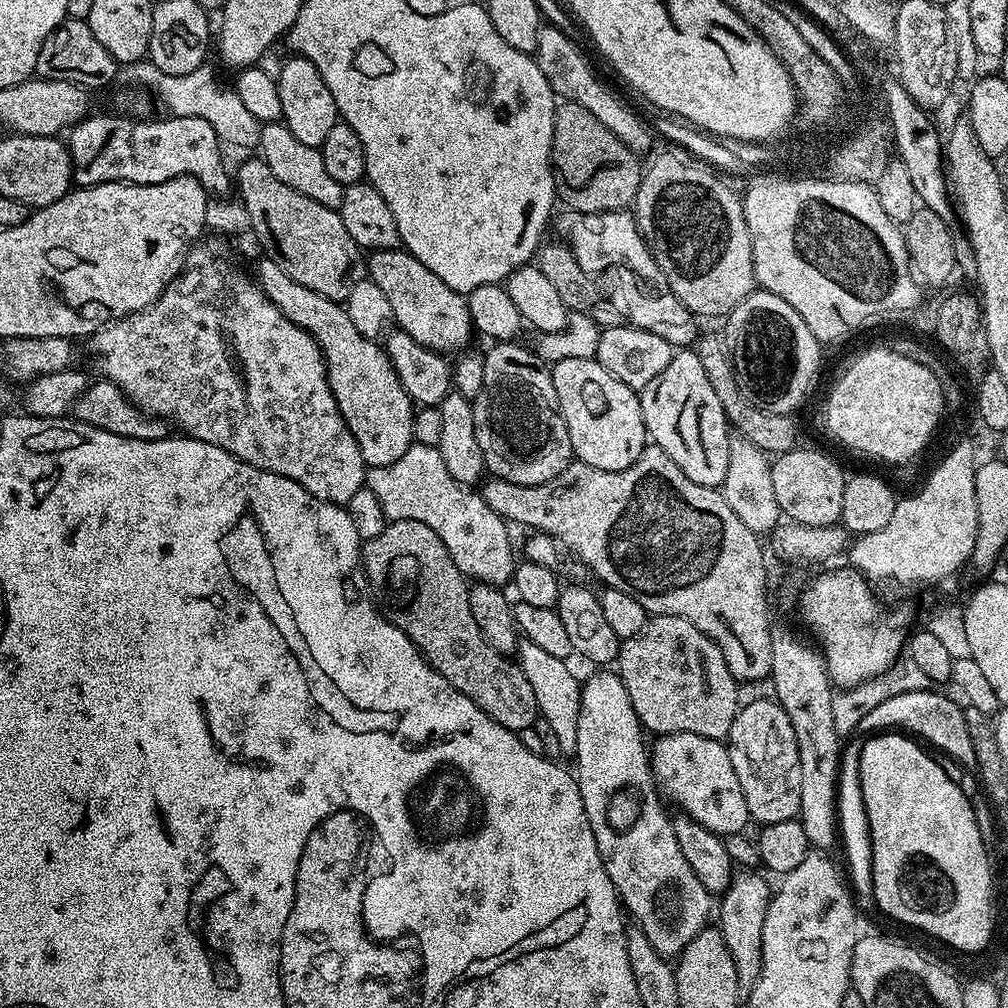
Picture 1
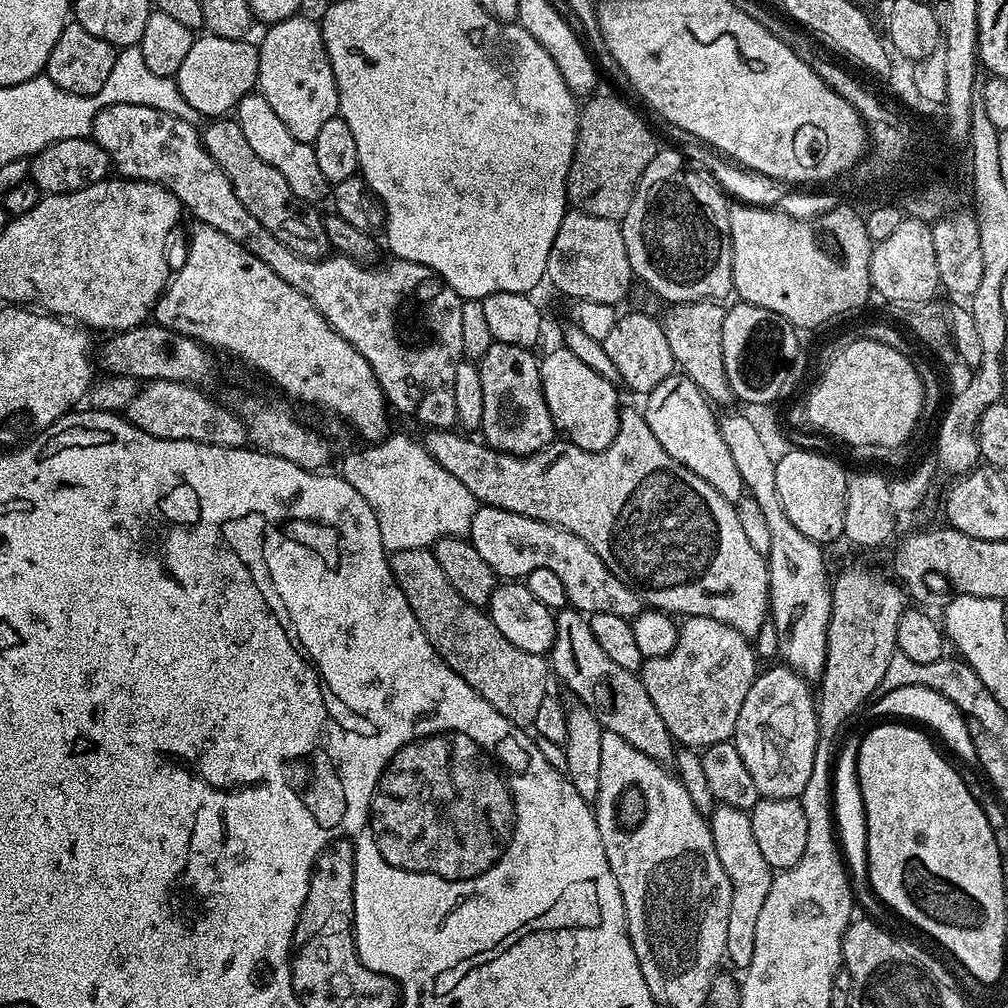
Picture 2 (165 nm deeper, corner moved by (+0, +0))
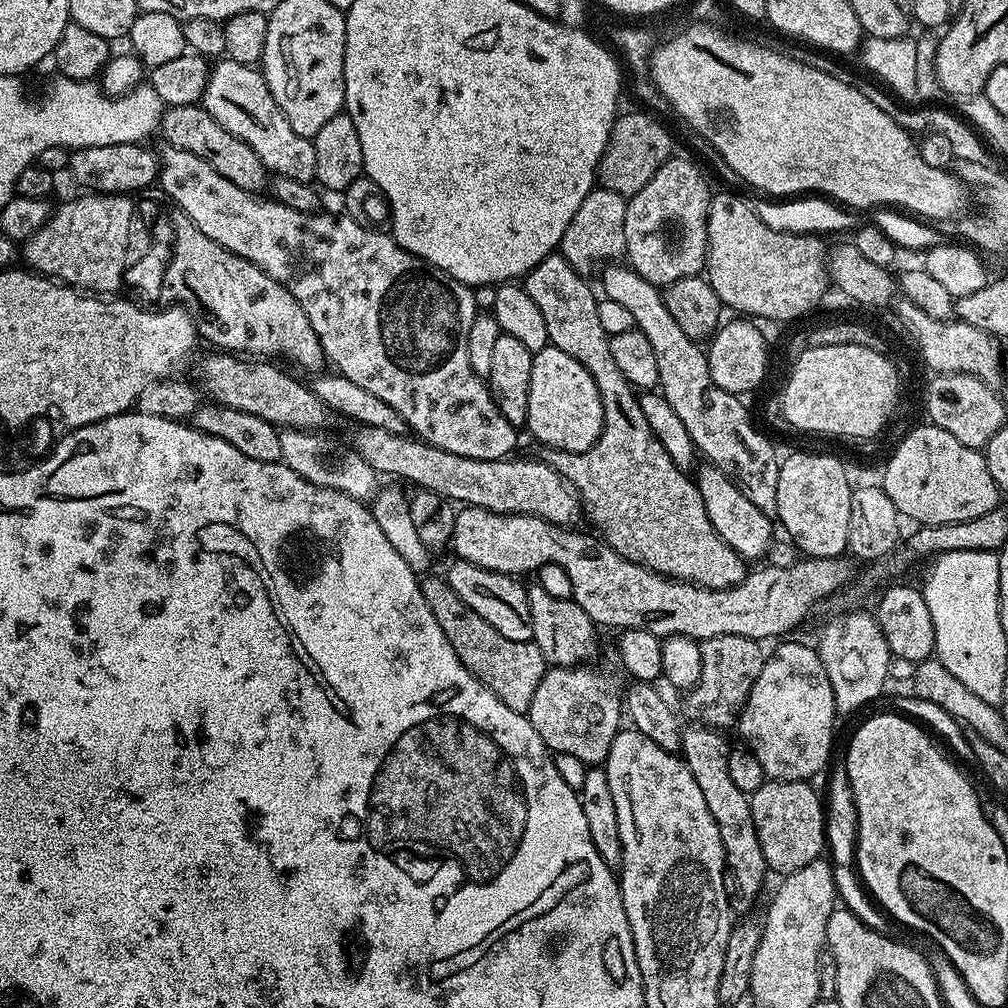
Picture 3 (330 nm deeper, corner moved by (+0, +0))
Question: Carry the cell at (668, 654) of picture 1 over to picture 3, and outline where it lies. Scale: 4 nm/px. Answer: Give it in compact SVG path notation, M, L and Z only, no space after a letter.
M723 636L699 641L702 650L702 678L693 688L687 689L684 700L683 715L689 716L689 721L706 728L728 730L740 719L744 703L748 701L750 690L762 674L762 666L766 659L761 645L750 638L741 636Z

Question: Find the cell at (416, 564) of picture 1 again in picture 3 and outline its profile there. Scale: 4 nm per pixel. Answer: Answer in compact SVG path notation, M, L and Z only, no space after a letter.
M443 575L423 577L420 580L422 598L426 598L426 606L430 606L430 614L438 621L438 626L442 626L442 634L454 646L454 654L482 682L491 690L496 697L510 710L527 713L530 702L534 698L534 690L538 690L538 682L542 682L546 665L542 650L531 640L526 642L514 642L514 638L502 638L486 618L478 618L458 594L449 586L447 579Z

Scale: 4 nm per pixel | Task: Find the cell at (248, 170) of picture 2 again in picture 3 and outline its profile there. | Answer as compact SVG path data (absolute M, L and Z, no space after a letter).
M199 103L165 107L158 132L159 135L164 135L164 144L184 148L190 154L198 154L202 162L210 162L210 166L214 166L214 170L218 170L222 178L230 178L230 182L234 182L234 186L242 190L260 194L263 188L265 191L269 187L270 173L262 158L258 158L258 154L254 154L254 150L246 146L242 138L230 134L230 130L226 130L226 126L221 126L219 122L214 122L211 114Z

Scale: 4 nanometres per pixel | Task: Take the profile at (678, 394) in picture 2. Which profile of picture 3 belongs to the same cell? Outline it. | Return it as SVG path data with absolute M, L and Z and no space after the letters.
M705 463L703 467L695 473L694 479L714 530L720 535L722 542L726 542L726 546L734 549L745 561L752 562L759 556L761 559L774 539L773 521L762 510L758 510L758 506L754 506L754 502L750 502L750 498L746 498L746 494L742 494L742 490L738 490L738 486L734 486L734 482L726 478L726 474L722 474L722 470L710 463Z

